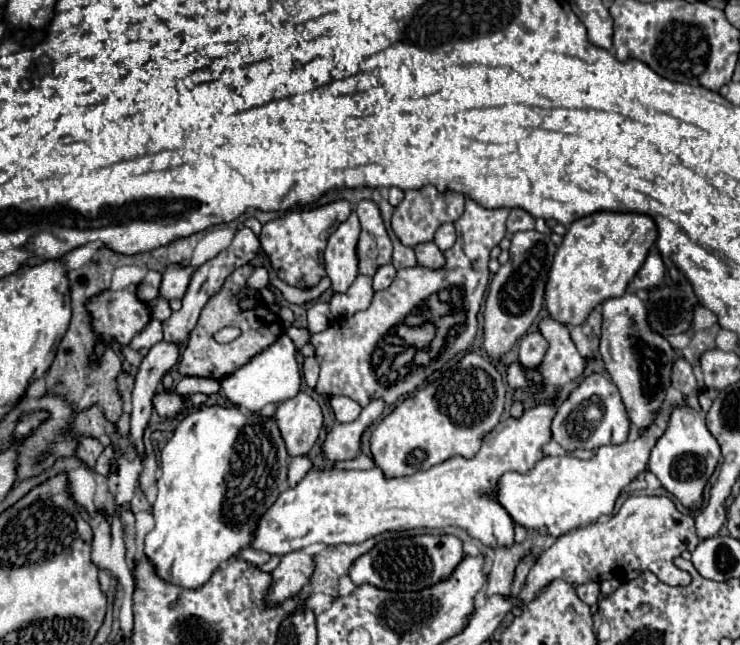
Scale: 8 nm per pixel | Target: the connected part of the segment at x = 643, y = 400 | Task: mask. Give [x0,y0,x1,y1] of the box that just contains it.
[599,292,675,428]

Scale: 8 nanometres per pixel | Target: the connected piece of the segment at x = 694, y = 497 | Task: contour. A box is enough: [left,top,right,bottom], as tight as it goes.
[649,406,721,510]

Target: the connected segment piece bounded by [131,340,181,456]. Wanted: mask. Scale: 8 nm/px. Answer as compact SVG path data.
M157 342L149 354L143 358L139 372L135 376L135 390L133 390L133 410L131 410L131 442L139 456L145 454L143 446L143 432L151 418L153 404L151 398L159 380L177 364L181 354L181 344L177 342Z

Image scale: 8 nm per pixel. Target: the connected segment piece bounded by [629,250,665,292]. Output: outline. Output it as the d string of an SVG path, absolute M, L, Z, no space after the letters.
M651 250L645 264L639 268L635 278L629 282L629 290L631 292L637 292L641 288L649 290L649 288L657 286L663 280L663 274L665 274L665 266L663 266L661 254L657 250Z

